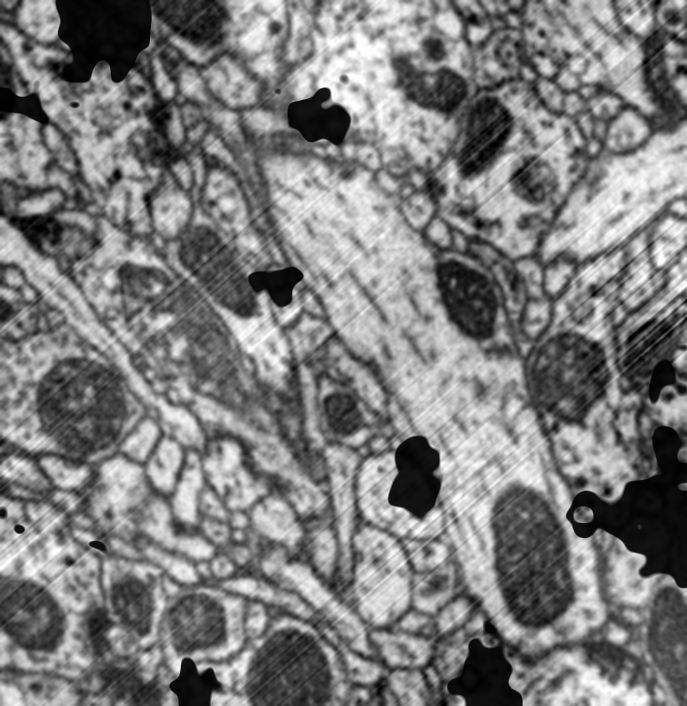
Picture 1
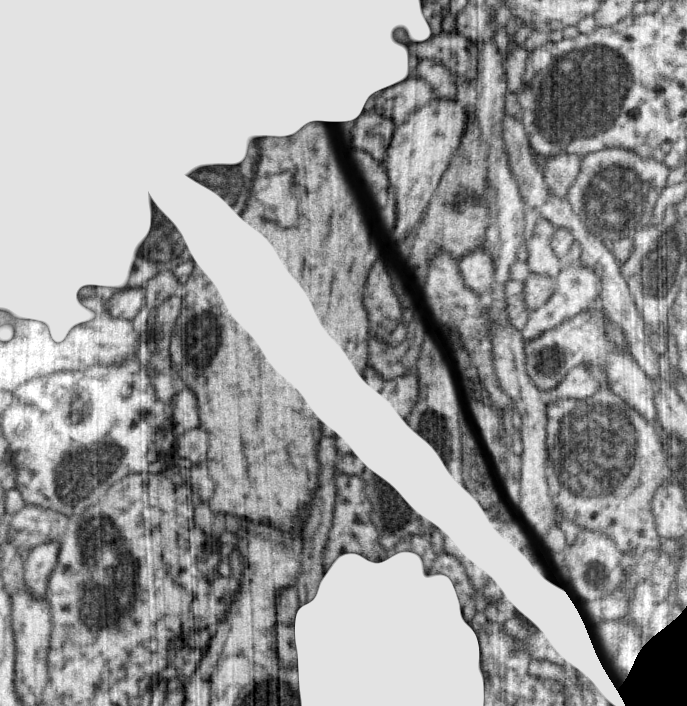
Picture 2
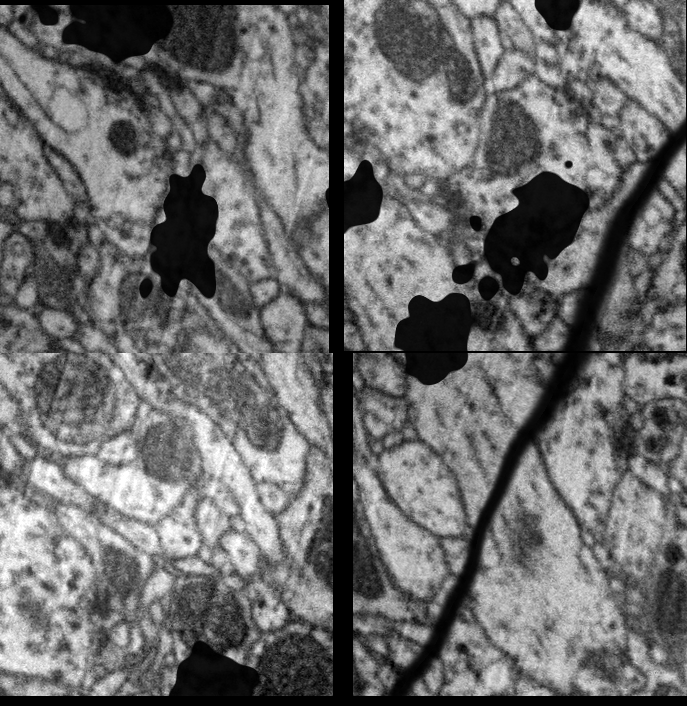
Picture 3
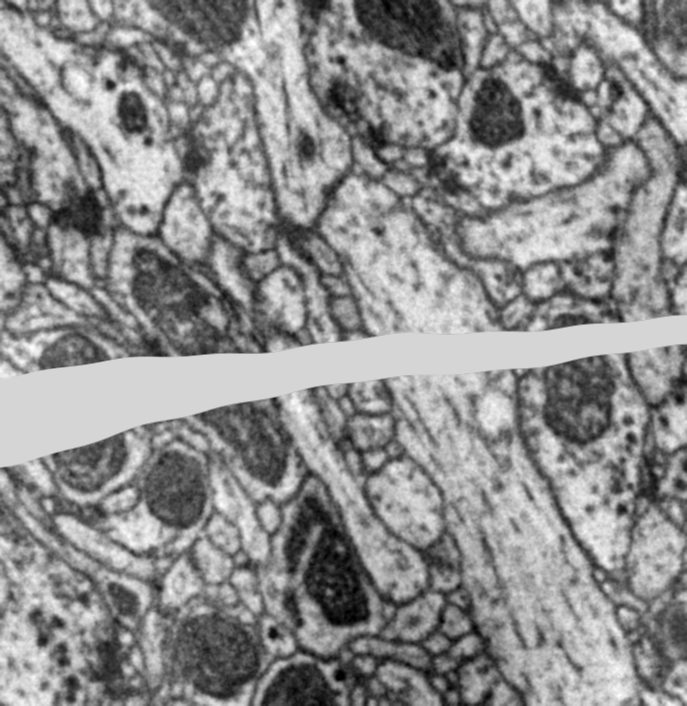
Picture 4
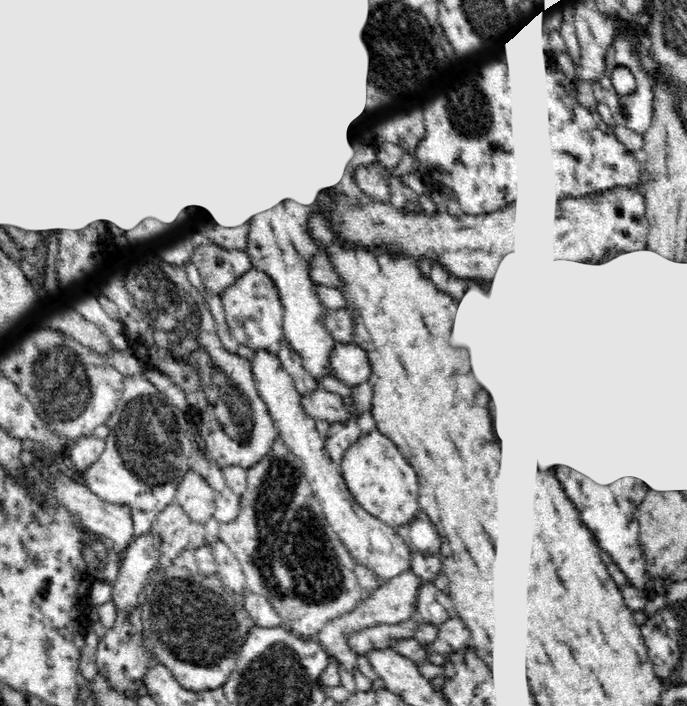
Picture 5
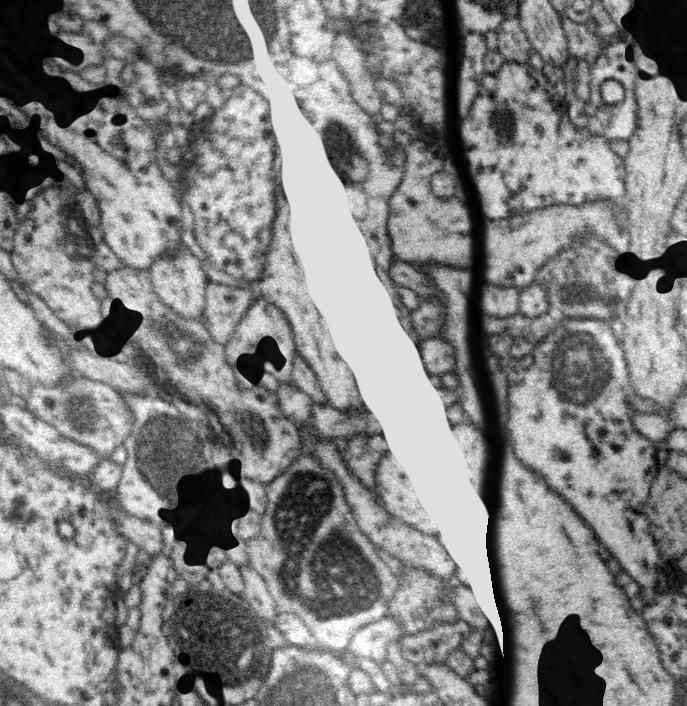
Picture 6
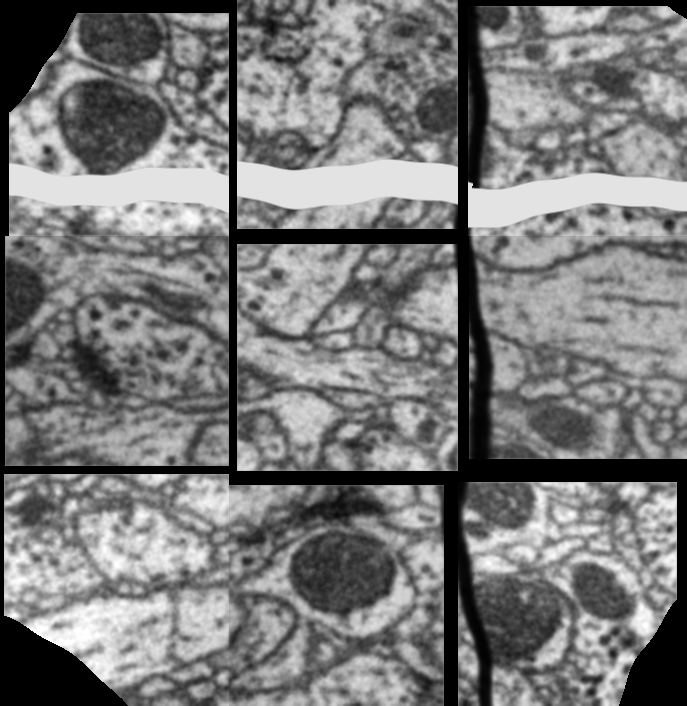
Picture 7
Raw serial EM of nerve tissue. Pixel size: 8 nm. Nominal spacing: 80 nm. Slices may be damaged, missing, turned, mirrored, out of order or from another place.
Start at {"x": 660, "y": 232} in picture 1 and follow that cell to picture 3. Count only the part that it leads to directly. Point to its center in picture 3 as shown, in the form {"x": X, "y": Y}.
{"x": 654, "y": 218}

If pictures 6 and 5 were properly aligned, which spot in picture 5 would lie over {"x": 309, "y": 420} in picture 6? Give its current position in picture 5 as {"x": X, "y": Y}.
{"x": 289, "y": 400}

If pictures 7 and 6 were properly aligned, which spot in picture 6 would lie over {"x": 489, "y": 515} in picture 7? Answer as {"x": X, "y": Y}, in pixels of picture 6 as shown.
{"x": 317, "y": 584}

